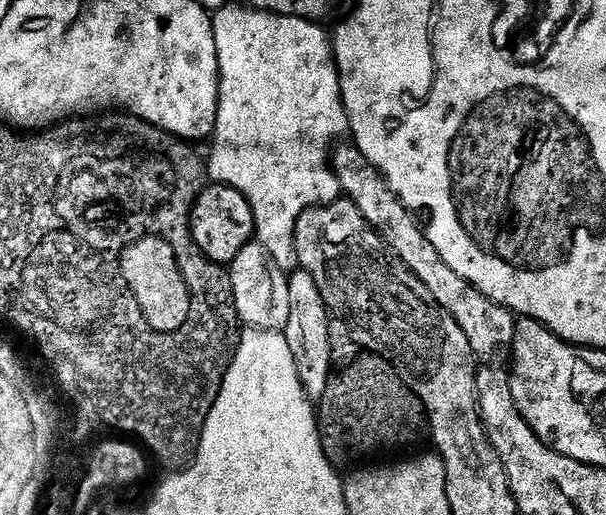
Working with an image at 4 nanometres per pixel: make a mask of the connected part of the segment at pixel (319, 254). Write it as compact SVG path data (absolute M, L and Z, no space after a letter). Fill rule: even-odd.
M339 200L330 206L315 206L315 209L318 214L309 214L306 210L300 216L300 220L296 220L294 252L298 256L298 265L302 270L306 269L310 273L310 278L314 281L315 288L318 289L319 296L317 297L321 304L326 307L331 315L342 318L348 324L348 328L351 329L351 336L359 343L361 349L372 354L378 354L393 364L394 371L404 380L404 384L408 384L408 388L412 388L412 392L416 392L416 396L420 396L420 400L424 400L428 412L433 413L434 431L436 432L436 444L433 449L442 456L442 463L446 469L446 490L510 490L508 476L504 472L504 464L500 460L496 448L492 448L492 444L486 435L486 429L482 427L482 416L478 413L476 359L472 352L472 345L468 342L468 336L464 336L460 324L441 306L430 306L430 302L426 302L426 298L414 298L414 294L422 294L424 284L420 284L420 280L416 280L416 276L404 263L401 262L398 266L386 266L386 262L382 262L387 251L384 250L378 254L378 235L371 232L370 225L363 220L362 214L354 202ZM346 226L350 226L350 230L364 230L369 234L364 238L350 238L350 234L338 234L338 230L346 230Z

